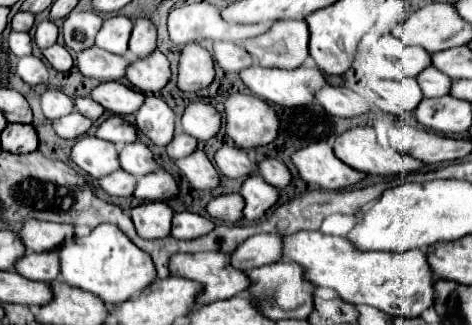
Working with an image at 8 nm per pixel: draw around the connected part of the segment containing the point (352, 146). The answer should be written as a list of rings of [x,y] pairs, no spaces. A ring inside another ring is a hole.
[[[356,126],[342,132],[334,140],[334,154],[350,168],[364,174],[408,174],[424,166],[412,156],[382,148],[370,126]]]

